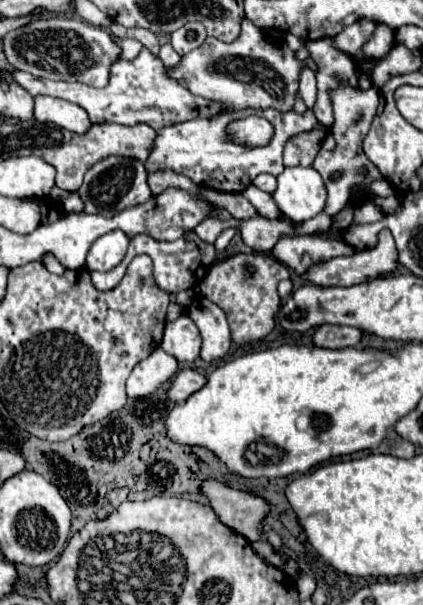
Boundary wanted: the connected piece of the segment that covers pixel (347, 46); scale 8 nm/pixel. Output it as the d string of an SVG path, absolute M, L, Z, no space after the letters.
M361 19L361 21L357 21L357 23L345 27L339 35L333 37L335 49L347 53L347 55L355 61L355 65L357 65L359 69L365 69L365 75L367 75L369 81L373 81L371 73L373 73L375 65L379 63L379 59L369 59L369 57L365 57L363 45L373 37L375 27L377 27L375 21L371 21L371 19Z

